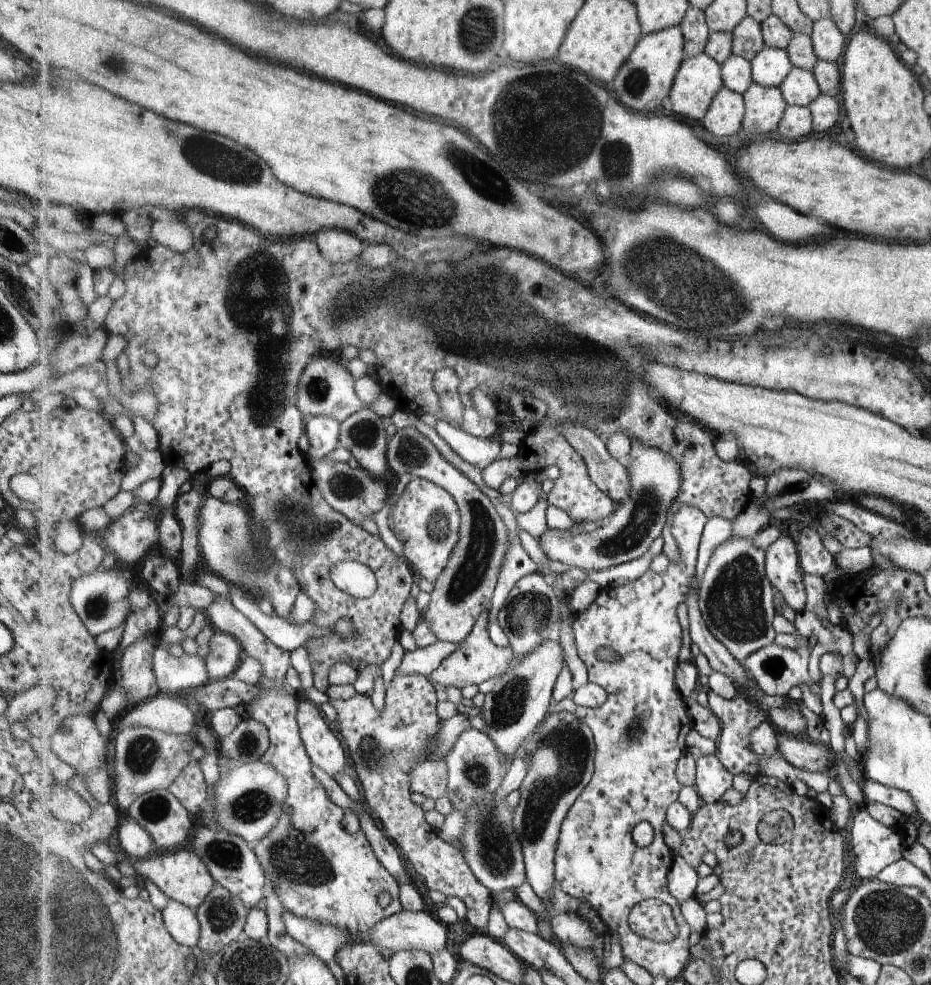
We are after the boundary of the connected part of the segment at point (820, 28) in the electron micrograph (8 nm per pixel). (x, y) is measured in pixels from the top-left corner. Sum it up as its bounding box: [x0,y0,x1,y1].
[810,18,849,63]

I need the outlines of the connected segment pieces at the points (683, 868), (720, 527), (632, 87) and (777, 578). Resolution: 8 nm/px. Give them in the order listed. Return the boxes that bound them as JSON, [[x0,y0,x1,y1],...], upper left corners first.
[[670,855,700,902],[695,517,734,596],[614,26,686,112],[766,536,808,612]]

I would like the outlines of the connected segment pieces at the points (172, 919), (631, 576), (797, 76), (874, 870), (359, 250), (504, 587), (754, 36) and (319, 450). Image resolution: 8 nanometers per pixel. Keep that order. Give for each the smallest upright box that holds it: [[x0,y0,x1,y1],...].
[[162,899,202,948],[588,536,665,590],[780,67,822,107],[850,808,906,881],[314,228,367,264],[488,492,539,623],[733,16,765,61],[305,415,341,459]]

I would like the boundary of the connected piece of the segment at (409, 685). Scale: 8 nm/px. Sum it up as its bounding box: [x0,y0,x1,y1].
[329,673,493,934]

